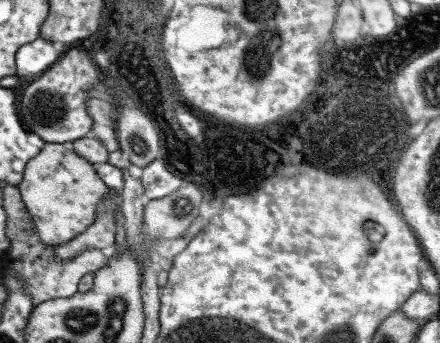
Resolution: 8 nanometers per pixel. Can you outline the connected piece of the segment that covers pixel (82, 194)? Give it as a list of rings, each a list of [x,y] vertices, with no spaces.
[[[45,142],[39,154],[27,162],[16,188],[41,242],[63,244],[93,225],[98,202],[110,190],[95,173],[92,165],[65,143]]]

